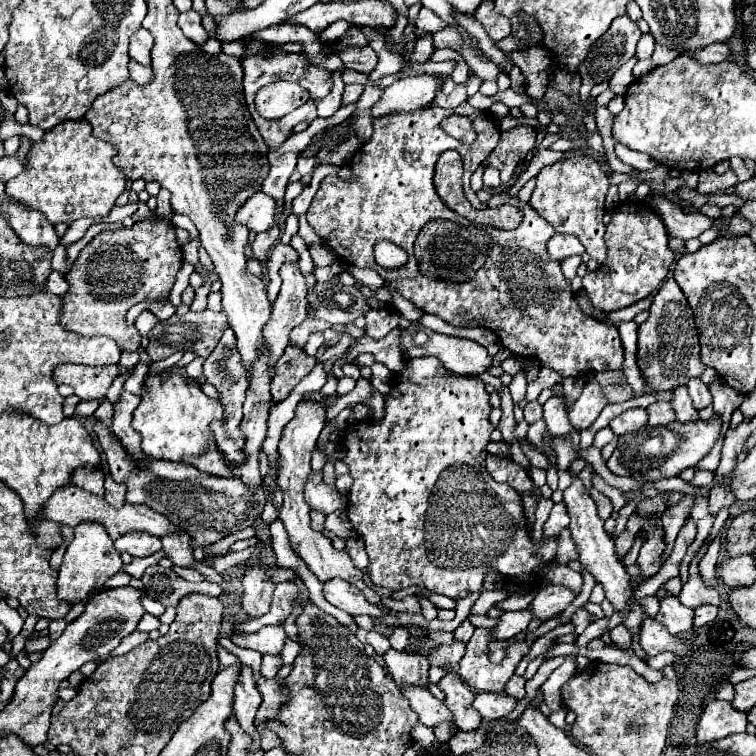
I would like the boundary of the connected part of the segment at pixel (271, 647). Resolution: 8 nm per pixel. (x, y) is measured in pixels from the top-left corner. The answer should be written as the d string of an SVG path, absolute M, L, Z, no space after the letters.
M268 625L268 627L262 627L254 635L246 635L244 641L234 641L234 635L230 635L230 639L238 647L250 647L250 649L256 649L264 655L264 653L280 653L282 645L286 641L286 633L282 627Z

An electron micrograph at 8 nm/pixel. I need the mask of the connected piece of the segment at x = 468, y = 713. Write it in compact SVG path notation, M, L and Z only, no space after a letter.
M448 673L438 683L438 687L446 693L444 703L452 711L456 725L462 731L476 731L480 727L480 723L482 723L482 717L472 707L472 701L474 701L476 691L472 691L470 687L464 687L464 683L454 673Z

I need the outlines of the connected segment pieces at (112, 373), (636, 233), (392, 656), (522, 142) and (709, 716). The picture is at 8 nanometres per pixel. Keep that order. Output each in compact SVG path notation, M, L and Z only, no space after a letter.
M60 365L54 369L56 383L68 383L78 391L80 399L104 399L108 387L118 377L118 365Z
M624 203L612 211L612 221L604 235L607 245L604 273L586 273L582 277L584 291L592 305L604 313L634 305L636 301L656 293L670 273L676 253L668 245L668 233L662 219L646 203Z
M390 649L390 651L386 651L384 661L386 661L386 669L388 669L390 677L394 679L394 683L400 689L408 687L408 685L420 685L424 689L428 687L430 663L424 655Z
M514 127L514 129L510 129L510 131L502 131L502 133L500 133L500 145L488 156L486 165L482 164L482 167L497 167L501 171L502 185L504 185L514 174L518 163L523 161L524 157L526 157L526 153L534 147L534 143L536 143L536 131L534 131L534 127Z
M710 701L700 715L698 723L698 733L696 739L698 743L712 743L720 741L726 735L734 733L744 733L746 731L746 713L736 711L730 701Z

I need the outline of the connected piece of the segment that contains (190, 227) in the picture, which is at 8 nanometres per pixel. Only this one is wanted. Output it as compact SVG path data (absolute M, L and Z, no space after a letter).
M174 214L171 222L175 226L186 229L189 232L190 240L193 240L199 235L195 225L192 223L189 217L186 217L185 215Z

